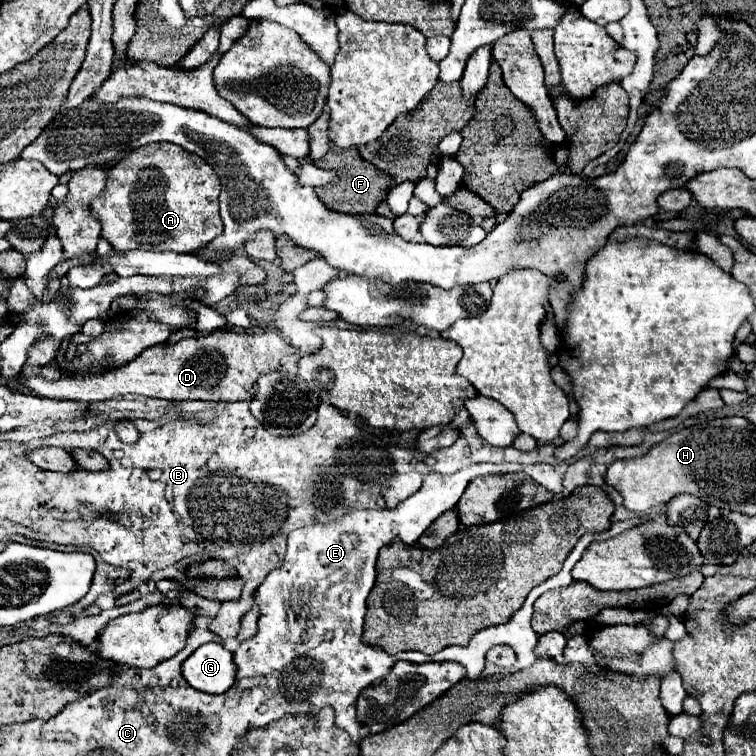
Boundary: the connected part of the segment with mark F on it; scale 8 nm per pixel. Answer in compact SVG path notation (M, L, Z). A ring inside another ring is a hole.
M332 144L328 156L324 156L320 160L312 160L310 156L306 156L306 160L312 162L314 166L318 166L318 168L336 170L338 172L338 178L332 184L316 188L316 196L328 208L334 208L334 212L342 212L342 214L376 214L378 204L384 202L388 190L396 186L392 176L388 176L386 172L380 172L370 162L366 162L358 154L356 148L338 148L336 144Z

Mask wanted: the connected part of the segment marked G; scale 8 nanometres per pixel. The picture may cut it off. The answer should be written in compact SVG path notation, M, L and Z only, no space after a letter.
M204 644L184 662L182 676L200 692L224 694L236 680L234 656L222 644Z

